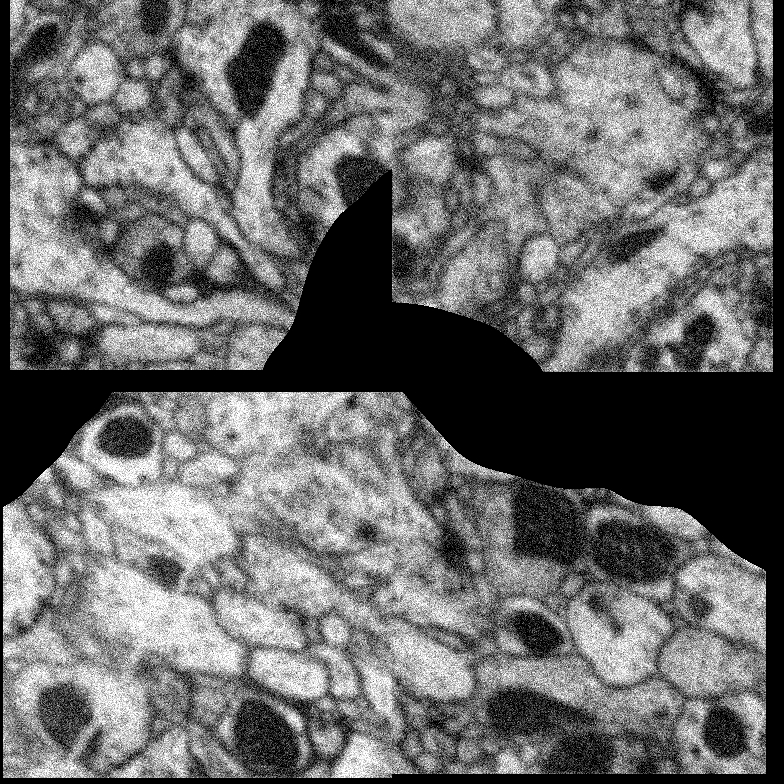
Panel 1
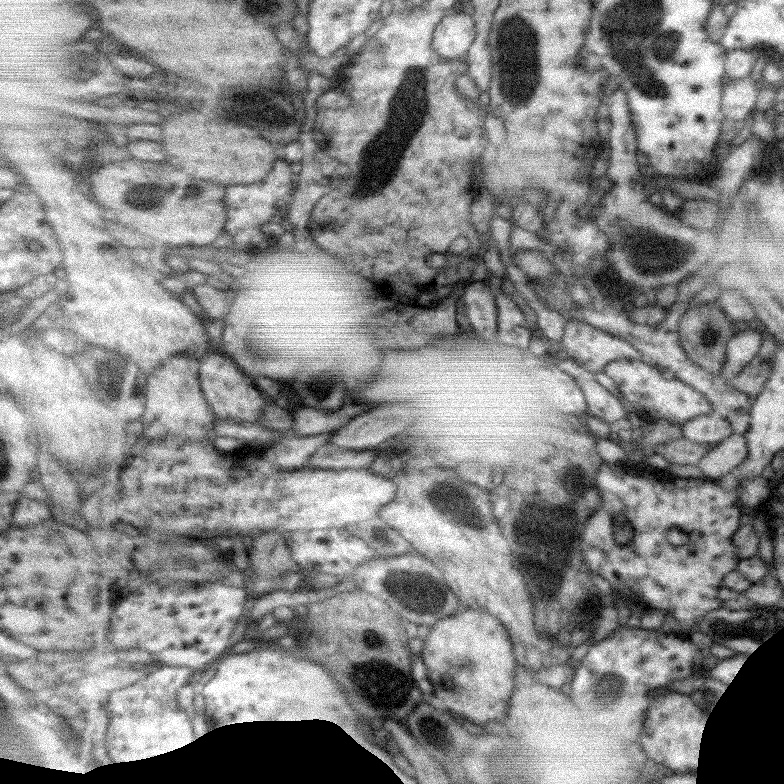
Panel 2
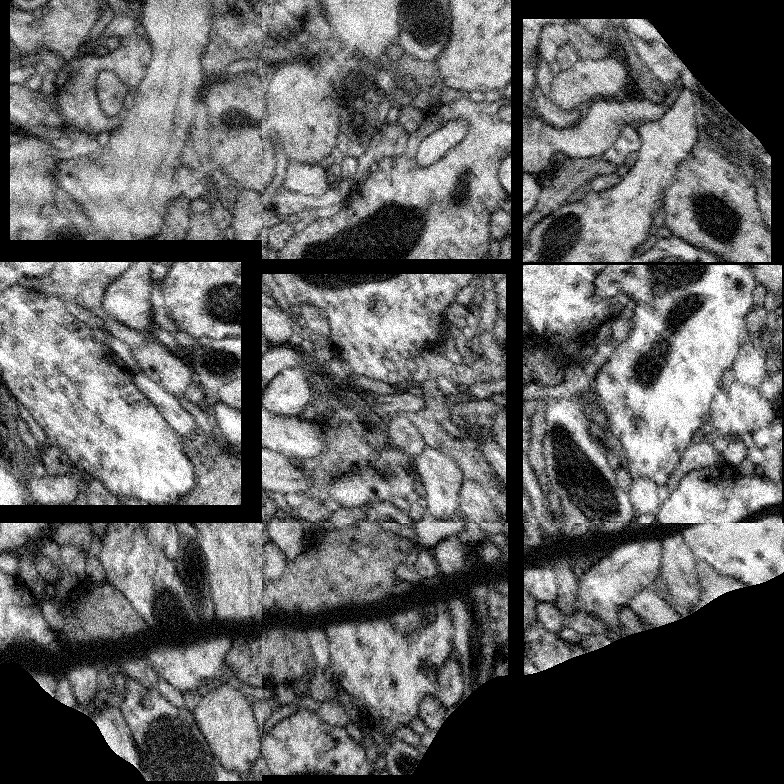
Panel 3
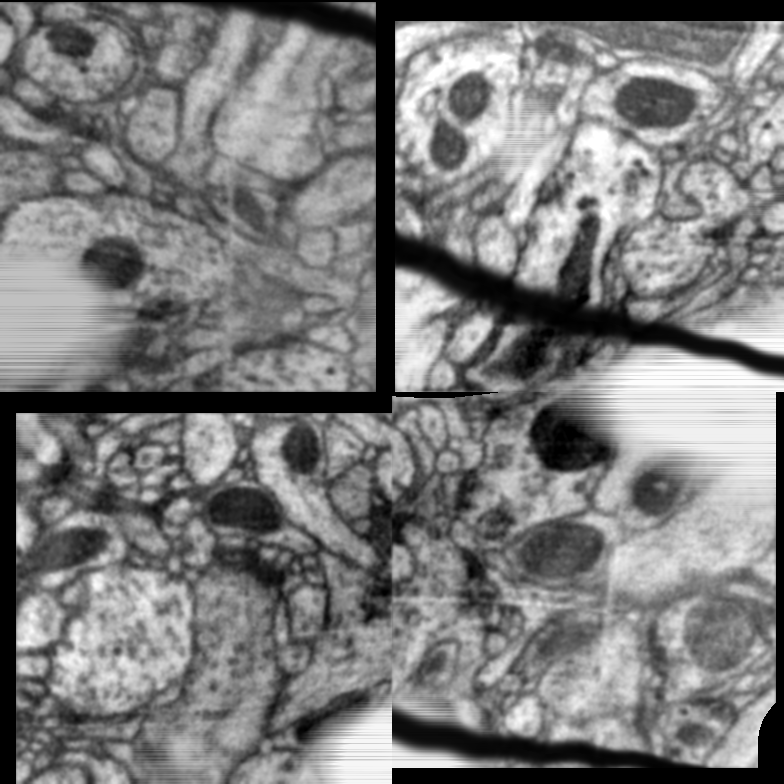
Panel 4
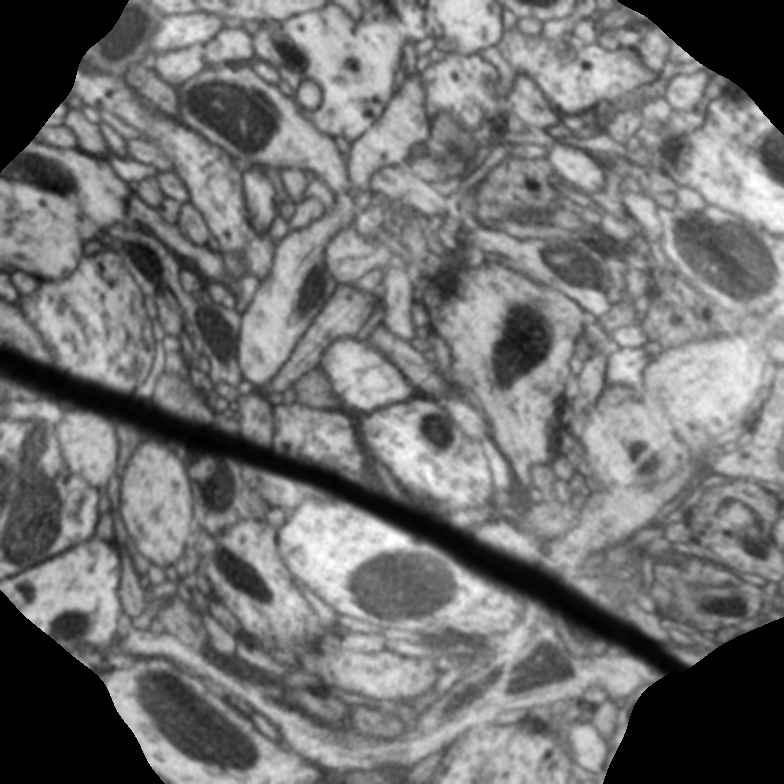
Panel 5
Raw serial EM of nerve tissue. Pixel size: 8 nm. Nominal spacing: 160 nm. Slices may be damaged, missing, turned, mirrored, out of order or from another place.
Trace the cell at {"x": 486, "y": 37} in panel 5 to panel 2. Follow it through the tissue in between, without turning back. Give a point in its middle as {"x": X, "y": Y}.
{"x": 650, "y": 33}

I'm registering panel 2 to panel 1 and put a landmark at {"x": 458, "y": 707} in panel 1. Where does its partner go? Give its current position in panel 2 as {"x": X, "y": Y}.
{"x": 410, "y": 476}

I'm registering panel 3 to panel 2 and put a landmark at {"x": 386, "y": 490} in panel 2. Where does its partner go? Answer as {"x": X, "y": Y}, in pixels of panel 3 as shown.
{"x": 202, "y": 497}

